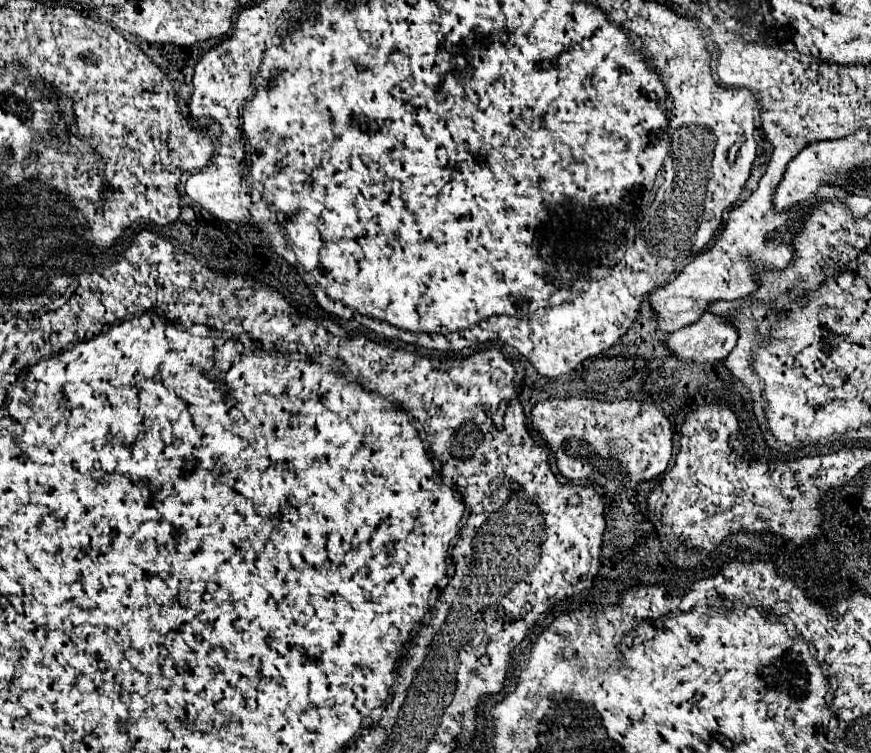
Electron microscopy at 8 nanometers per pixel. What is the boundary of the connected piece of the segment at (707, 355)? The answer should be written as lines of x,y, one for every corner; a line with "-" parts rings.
706,311
696,323
678,329
668,337
668,349
696,363
714,363
726,359
738,339
738,329
732,325
732,317
722,317

